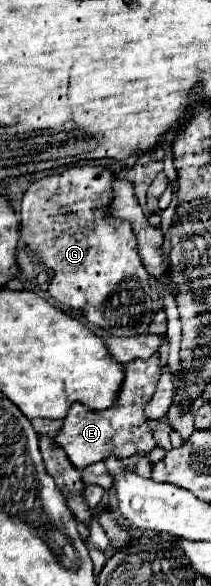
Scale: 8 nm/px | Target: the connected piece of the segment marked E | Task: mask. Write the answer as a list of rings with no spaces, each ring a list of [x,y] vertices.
[[[160,354],[142,360],[130,360],[124,366],[124,380],[116,394],[114,406],[106,410],[88,410],[84,404],[74,402],[64,418],[64,426],[54,438],[56,444],[64,448],[70,462],[76,468],[84,468],[92,462],[102,460],[106,454],[114,454],[118,458],[126,458],[132,454],[148,454],[152,448],[156,448],[156,442],[152,438],[152,430],[148,428],[148,420],[144,416],[144,404],[150,400],[152,392],[156,390],[156,380],[160,376]]]

